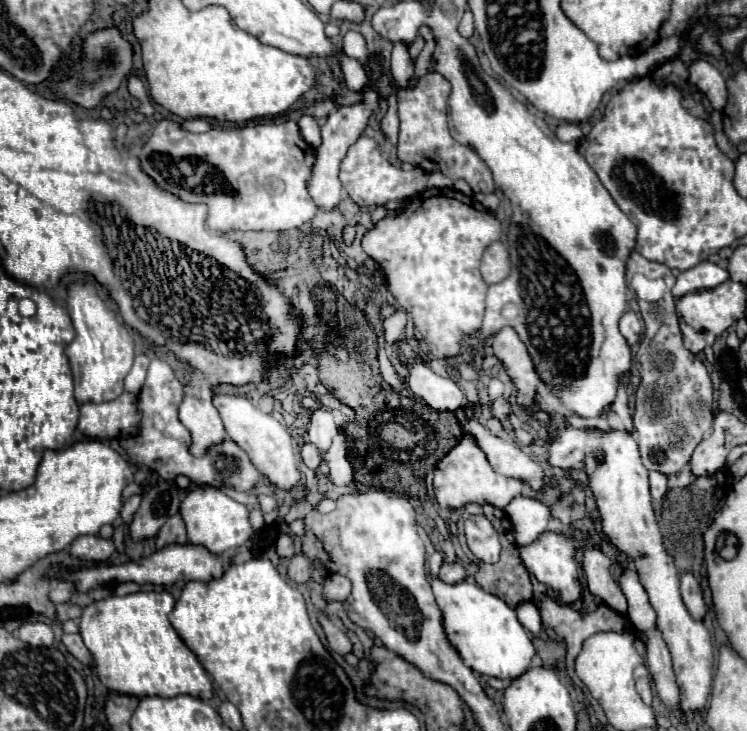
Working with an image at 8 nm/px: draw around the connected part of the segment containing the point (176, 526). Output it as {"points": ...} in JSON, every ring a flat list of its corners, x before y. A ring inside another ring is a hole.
{"points":[[180,514,172,516,172,520,168,520,168,524,164,524,164,528,156,536,158,548,164,548,168,544,188,544,186,526,184,526,184,520]]}

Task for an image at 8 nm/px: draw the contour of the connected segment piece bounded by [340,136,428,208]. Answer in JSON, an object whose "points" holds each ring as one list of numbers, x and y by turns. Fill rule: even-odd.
{"points":[[360,136,348,148,348,152,340,164,340,182,360,208,366,208,366,206,374,208,374,206,386,204,390,200,404,200,404,198,416,196,426,190,426,180,428,180,428,174,420,168,404,172,402,168,392,166,386,158,382,158,378,144,368,136]]}

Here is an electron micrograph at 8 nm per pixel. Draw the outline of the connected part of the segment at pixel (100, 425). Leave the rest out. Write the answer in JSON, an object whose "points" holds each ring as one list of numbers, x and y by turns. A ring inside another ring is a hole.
{"points":[[124,392,106,404,82,404,78,428,92,438,120,438,122,434,136,434,138,422,136,396]]}

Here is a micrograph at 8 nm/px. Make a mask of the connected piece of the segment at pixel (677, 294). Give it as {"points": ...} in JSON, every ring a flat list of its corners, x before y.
{"points":[[700,262,698,266,684,270,678,278,676,278,676,286,672,288,672,296,674,298,682,298,684,294,690,292,698,292,698,290,712,290,716,286,720,286,724,280,728,280,728,270,720,268,718,264,712,262]]}

